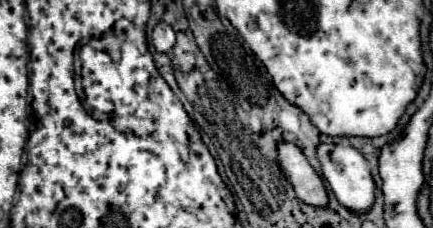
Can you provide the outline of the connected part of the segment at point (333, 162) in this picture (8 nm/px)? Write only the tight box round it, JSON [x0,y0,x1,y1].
[316,144,374,212]

